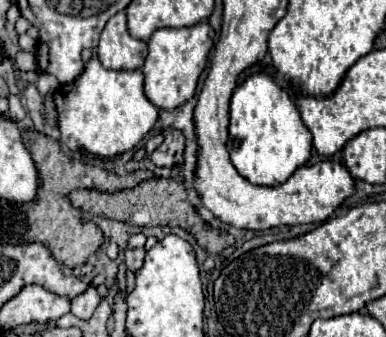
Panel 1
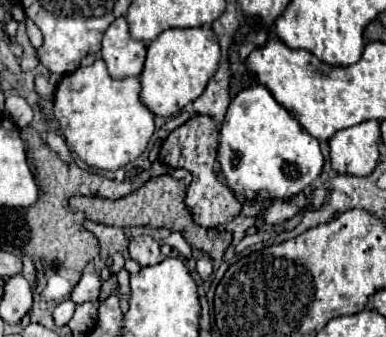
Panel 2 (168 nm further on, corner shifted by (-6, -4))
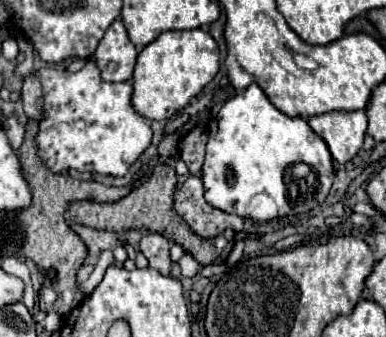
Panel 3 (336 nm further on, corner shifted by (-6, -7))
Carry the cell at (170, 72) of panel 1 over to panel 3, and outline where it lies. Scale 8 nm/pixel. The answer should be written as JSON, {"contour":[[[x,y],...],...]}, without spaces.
{"contour":[[[164,31],[150,45],[146,45],[134,65],[134,93],[132,107],[146,119],[166,121],[176,111],[184,109],[204,85],[218,73],[218,45],[208,31]]]}

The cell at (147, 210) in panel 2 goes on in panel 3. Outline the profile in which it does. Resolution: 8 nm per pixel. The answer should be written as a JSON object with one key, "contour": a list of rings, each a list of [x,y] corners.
{"contour":[[[142,183],[140,187],[132,189],[126,197],[122,197],[116,203],[94,203],[94,201],[74,201],[68,209],[68,217],[74,223],[80,223],[84,227],[92,229],[104,229],[104,231],[128,231],[128,229],[148,229],[152,233],[160,233],[166,239],[182,245],[186,253],[190,253],[200,265],[212,265],[220,263],[228,249],[234,245],[232,237],[228,241],[228,247],[222,251],[216,251],[212,245],[212,239],[202,239],[186,227],[186,221],[180,219],[180,215],[174,211],[174,191],[170,191],[170,183]]]}

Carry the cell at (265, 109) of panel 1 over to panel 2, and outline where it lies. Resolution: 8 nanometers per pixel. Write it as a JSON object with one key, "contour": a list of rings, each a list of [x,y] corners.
{"contour":[[[258,84],[258,86],[250,86],[242,90],[228,106],[228,112],[220,130],[218,162],[226,178],[226,184],[234,192],[244,192],[248,200],[258,198],[258,196],[264,200],[270,200],[270,198],[284,200],[284,198],[302,194],[320,176],[322,166],[324,166],[324,156],[320,152],[320,142],[314,136],[310,136],[284,106],[280,106],[274,100],[274,96],[270,94],[266,86]]]}

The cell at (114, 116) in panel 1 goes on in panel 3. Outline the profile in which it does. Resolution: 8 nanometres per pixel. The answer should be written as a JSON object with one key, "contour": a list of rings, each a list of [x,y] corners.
{"contour":[[[88,59],[86,65],[76,73],[56,67],[42,67],[34,75],[42,83],[42,97],[44,97],[44,119],[38,125],[36,153],[46,163],[46,167],[54,173],[66,173],[68,169],[76,169],[80,173],[100,173],[112,177],[126,175],[130,165],[142,155],[142,151],[152,141],[152,129],[148,121],[142,115],[138,115],[130,105],[132,83],[102,81],[100,71],[92,59]]]}

